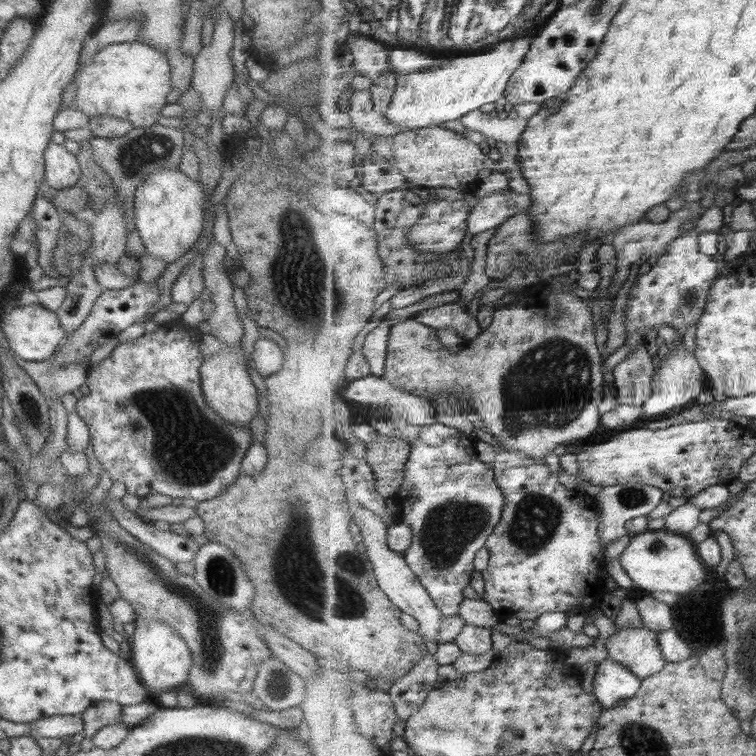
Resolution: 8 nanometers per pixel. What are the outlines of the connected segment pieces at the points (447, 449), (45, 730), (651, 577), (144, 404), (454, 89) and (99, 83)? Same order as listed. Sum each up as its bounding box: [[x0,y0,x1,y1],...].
[[363,405,505,617],[26,713,83,738],[620,528,709,595],[75,320,252,502],[385,31,538,130],[73,40,170,128]]

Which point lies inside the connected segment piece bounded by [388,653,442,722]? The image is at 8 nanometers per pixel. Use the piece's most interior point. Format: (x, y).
(409, 694)

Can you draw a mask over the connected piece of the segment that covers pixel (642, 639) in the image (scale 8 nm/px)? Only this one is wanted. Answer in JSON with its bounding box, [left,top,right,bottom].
[605,628,669,679]

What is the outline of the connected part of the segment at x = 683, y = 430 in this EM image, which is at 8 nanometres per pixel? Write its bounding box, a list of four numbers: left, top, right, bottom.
[577,418,749,498]

